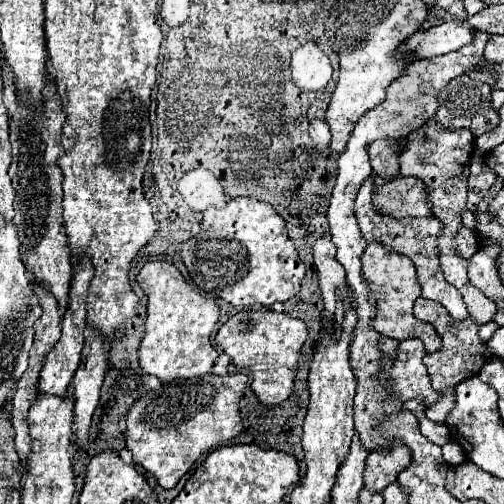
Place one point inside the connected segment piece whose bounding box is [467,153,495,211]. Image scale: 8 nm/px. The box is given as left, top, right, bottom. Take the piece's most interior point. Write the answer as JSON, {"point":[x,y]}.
{"point":[481,179]}

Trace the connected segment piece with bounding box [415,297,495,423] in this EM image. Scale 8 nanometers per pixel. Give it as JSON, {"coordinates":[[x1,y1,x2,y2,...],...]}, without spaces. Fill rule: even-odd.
{"coordinates":[[419,297,415,301,415,317,423,323,429,323,435,327,437,335,443,337,443,343,441,343,441,349,437,353,427,353,425,355,425,367,429,371,429,377,431,377,431,385,435,391,441,393,441,397,427,409,427,417,431,421,439,421,439,423,445,423,445,417,449,415,449,409,453,407,455,403,455,385,461,383,463,379,467,377,473,377,475,373,481,371,481,367,495,359,495,355,487,349,487,345,479,339,477,331,479,331,479,325,475,323,475,319,469,315,465,321,453,321,451,319,451,313,437,301,429,301,429,299,423,299]]}

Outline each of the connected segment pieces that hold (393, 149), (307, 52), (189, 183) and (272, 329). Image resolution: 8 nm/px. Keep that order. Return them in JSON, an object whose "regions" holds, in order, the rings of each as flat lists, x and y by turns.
{"regions":[[[391,141,391,143,371,143,371,145,367,145,367,153,369,153,375,177,379,177,383,181,401,177,399,143,395,143,395,141]],[[305,43,291,55,291,81,301,91,319,91,331,81,331,61,315,43]],[[205,167,185,171,177,183,177,189,183,201,193,211,205,211,207,207,223,207,227,203,227,195,219,179]],[[271,309,243,311,241,319,227,319,215,335,215,343,231,357,231,363,249,371,251,391,267,407,279,405,291,395,305,339,307,327,301,319,293,319]]]}

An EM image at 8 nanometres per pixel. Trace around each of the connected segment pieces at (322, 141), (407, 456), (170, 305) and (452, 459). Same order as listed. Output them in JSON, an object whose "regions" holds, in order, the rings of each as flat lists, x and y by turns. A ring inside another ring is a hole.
{"regions":[[[311,119,309,121,309,135,317,147,317,151,321,151,323,159,329,157,329,141,331,141,331,133,329,133,329,127,325,121,321,119]],[[393,441,389,449,371,451,363,475,367,489,383,491,398,479,398,475,409,466,411,459,411,451,401,441]],[[149,261,137,273,137,283,147,297,145,333,139,345,139,365,163,381,189,379,211,373,217,349,211,345,213,327,219,321,215,299,195,291,173,263]],[[449,441,442,446,442,455,445,462,450,466,458,465,466,458,463,447,459,447,459,443,455,443,455,441]]]}

